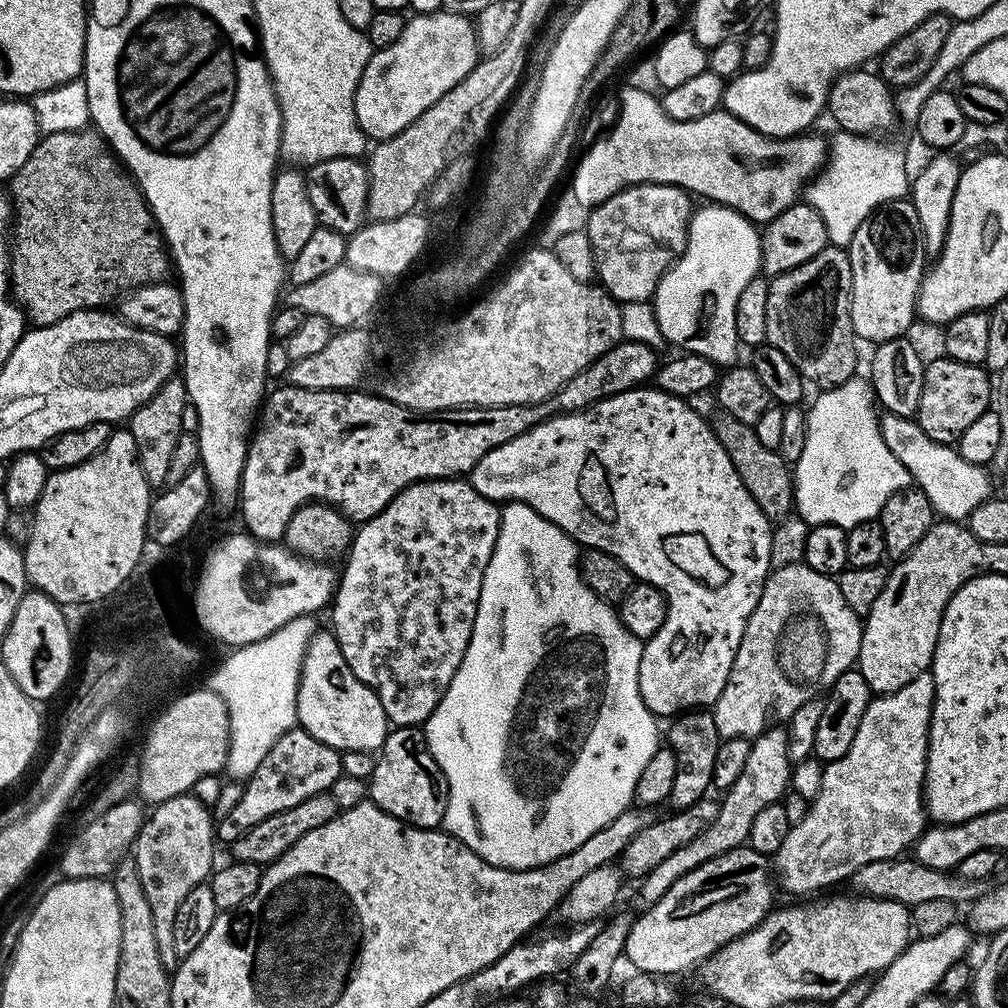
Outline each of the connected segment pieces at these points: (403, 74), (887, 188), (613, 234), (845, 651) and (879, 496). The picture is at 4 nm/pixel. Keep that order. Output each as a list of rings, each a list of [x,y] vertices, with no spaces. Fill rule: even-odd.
[[[443,10],[413,15],[405,23],[402,38],[398,38],[394,46],[375,49],[362,70],[354,106],[358,124],[364,135],[369,141],[379,142],[394,138],[399,132],[406,130],[406,126],[410,126],[410,122],[414,122],[414,118],[418,118],[422,110],[434,106],[434,102],[438,102],[442,94],[458,86],[458,82],[462,82],[466,74],[470,74],[470,70],[481,56],[480,47],[476,45],[476,25],[469,17],[450,14]]]
[[[843,130],[835,133],[837,136],[830,140],[828,149],[828,158],[826,167],[807,185],[806,200],[807,203],[814,205],[818,210],[818,214],[822,214],[822,222],[826,222],[826,230],[828,231],[828,239],[837,248],[847,249],[851,245],[854,234],[858,230],[858,226],[862,226],[862,222],[866,222],[866,218],[871,216],[873,212],[882,204],[888,203],[890,200],[902,200],[909,195],[910,192],[910,171],[904,165],[904,156],[892,144],[878,144],[872,136],[856,136],[853,132],[845,132]]]
[[[634,184],[587,213],[586,231],[594,250],[596,275],[617,302],[633,304],[655,297],[658,282],[688,245],[692,200],[678,184]]]
[[[803,562],[772,568],[758,606],[754,606],[754,614],[746,622],[746,634],[742,634],[730,678],[726,678],[722,694],[710,708],[718,734],[725,740],[739,736],[755,738],[767,728],[788,722],[800,706],[827,693],[832,683],[859,661],[863,633],[861,617],[846,606],[846,598],[842,598],[842,590],[833,577],[818,574],[818,570],[810,570]]]
[[[853,378],[837,388],[825,388],[807,409],[808,429],[804,447],[804,509],[807,524],[833,524],[845,530],[858,522],[879,517],[886,498],[909,487],[906,466],[890,454],[890,446],[880,433],[872,385],[867,379]]]

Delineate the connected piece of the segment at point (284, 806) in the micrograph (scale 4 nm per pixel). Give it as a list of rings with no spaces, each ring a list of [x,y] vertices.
[[[292,728],[270,746],[266,758],[258,765],[258,770],[243,781],[242,799],[234,805],[234,810],[226,814],[226,818],[218,821],[214,828],[217,841],[231,842],[237,840],[246,830],[254,830],[258,822],[278,814],[278,810],[290,810],[290,806],[298,806],[298,802],[310,798],[313,794],[322,794],[334,786],[336,779],[344,771],[340,761],[341,753],[326,746],[326,742],[318,742],[305,728]]]

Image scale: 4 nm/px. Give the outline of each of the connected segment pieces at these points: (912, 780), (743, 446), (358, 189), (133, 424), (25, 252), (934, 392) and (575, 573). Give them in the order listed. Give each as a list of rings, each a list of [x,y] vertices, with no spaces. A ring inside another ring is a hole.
[[[931,671],[918,674],[914,682],[906,682],[893,692],[873,695],[872,701],[866,706],[866,714],[862,714],[862,722],[858,725],[858,734],[854,734],[854,742],[850,742],[850,750],[841,760],[830,760],[824,764],[822,774],[822,786],[818,790],[815,800],[808,806],[806,818],[802,822],[793,824],[792,829],[786,834],[786,842],[774,853],[774,872],[778,877],[778,884],[788,892],[816,892],[819,888],[828,888],[839,880],[847,881],[858,868],[866,866],[866,862],[878,862],[879,860],[894,860],[913,847],[920,839],[926,827],[926,813],[924,811],[924,775],[926,774],[926,758],[928,757],[928,731],[930,730],[930,718],[934,706],[934,678]]]
[[[723,414],[717,415],[717,420],[714,420],[714,427],[716,429],[716,437],[718,442],[722,442],[722,446],[726,450],[726,454],[730,454],[730,462],[734,462],[734,470],[738,470],[738,478],[742,478],[742,486],[746,486],[746,490],[750,490],[750,494],[754,498],[754,502],[758,502],[758,510],[762,510],[762,514],[766,514],[766,518],[770,522],[779,522],[785,520],[786,517],[793,515],[794,508],[792,508],[792,472],[793,469],[788,465],[788,463],[780,457],[779,451],[777,449],[766,446],[760,439],[758,439],[758,434],[756,433],[755,427],[746,422],[738,422],[738,418],[733,416],[726,416]]]
[[[343,156],[319,160],[307,169],[306,175],[310,190],[310,204],[314,206],[319,227],[338,230],[338,234],[347,237],[364,227],[368,216],[370,178],[367,163],[363,159]]]
[[[173,378],[165,382],[156,393],[127,421],[126,430],[134,434],[136,456],[140,459],[140,469],[146,478],[149,488],[163,489],[166,485],[166,473],[170,466],[170,458],[174,455],[174,446],[182,432],[182,410],[190,403],[188,391],[183,379]]]
[[[83,130],[41,135],[40,140],[36,143],[36,149],[30,154],[30,158],[26,158],[26,162],[12,177],[10,187],[12,187],[10,203],[14,213],[14,231],[10,236],[12,243],[10,248],[10,291],[16,303],[24,309],[25,317],[33,325],[53,324],[66,318],[72,312],[99,309],[101,306],[107,305],[104,304],[107,300],[114,299],[113,301],[115,301],[131,292],[133,288],[141,288],[147,284],[162,284],[169,279],[170,257],[164,237],[160,235],[160,228],[152,216],[152,211],[149,210],[148,204],[144,201],[144,196],[140,193],[140,188],[136,185],[135,180],[128,175],[116,153],[108,147],[108,143],[99,132]]]
[[[940,354],[937,360],[928,360],[924,365],[924,381],[922,382],[922,398],[918,398],[918,410],[914,417],[916,424],[922,426],[926,438],[934,438],[934,442],[955,445],[966,434],[967,428],[982,418],[992,407],[994,401],[994,380],[987,368],[971,364],[970,362],[958,362],[954,358]]]
[[[508,502],[503,505],[500,514],[498,542],[494,546],[494,554],[490,554],[490,566],[486,566],[486,574],[482,578],[482,594],[478,598],[478,614],[474,618],[474,630],[470,642],[466,646],[466,654],[462,658],[462,662],[458,666],[442,702],[438,702],[438,706],[432,711],[430,718],[425,720],[422,725],[424,739],[428,742],[428,752],[438,762],[438,766],[448,783],[448,805],[446,806],[443,827],[449,836],[457,836],[463,844],[470,846],[470,850],[474,850],[474,854],[478,854],[486,862],[496,865],[497,868],[537,868],[546,862],[554,862],[554,858],[562,858],[562,854],[570,854],[570,850],[578,850],[578,846],[582,846],[582,842],[586,842],[586,838],[598,834],[598,830],[602,830],[602,826],[614,822],[614,818],[618,818],[618,814],[622,814],[628,808],[633,807],[638,778],[642,775],[642,769],[645,768],[646,762],[650,762],[654,750],[661,747],[662,744],[661,733],[660,736],[656,733],[657,717],[653,716],[651,710],[644,705],[642,694],[638,690],[638,666],[642,662],[645,641],[638,639],[634,634],[630,634],[630,630],[626,630],[626,626],[620,621],[619,611],[600,598],[583,580],[580,573],[581,553],[581,549],[571,536],[564,533],[558,526],[554,526],[554,522],[542,518],[542,514],[538,514],[529,504]]]

